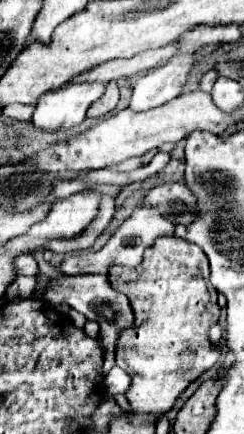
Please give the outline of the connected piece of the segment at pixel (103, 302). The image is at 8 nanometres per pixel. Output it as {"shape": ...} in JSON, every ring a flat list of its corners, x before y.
{"shape":[[63,275,59,281,53,281,49,285,49,289,45,291,43,297,51,305,57,305,57,303,65,301,73,309,83,313,89,321,99,323,99,327,101,327,99,329,99,341,101,341,101,345,105,345,102,367,105,376,115,366,115,347,117,347,117,341,119,341,121,333,133,325,133,309,131,309,131,303,129,303,127,295,113,289,107,275,73,275,73,277]]}

